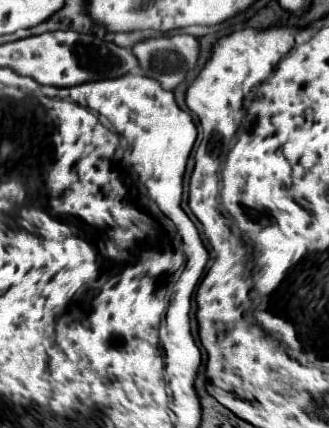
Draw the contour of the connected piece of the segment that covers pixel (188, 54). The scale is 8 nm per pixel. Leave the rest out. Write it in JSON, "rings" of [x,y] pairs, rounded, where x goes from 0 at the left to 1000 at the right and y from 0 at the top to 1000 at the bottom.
{"rings":[[[587,82],[459,86],[398,114],[435,175],[489,194],[495,208],[532,208],[599,147],[605,100]]]}

